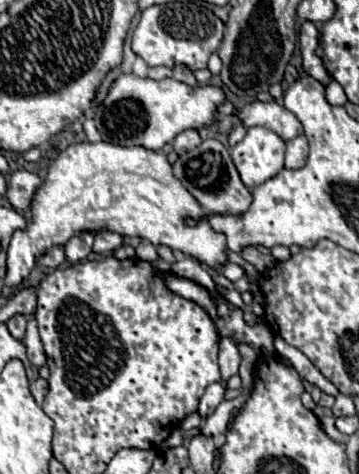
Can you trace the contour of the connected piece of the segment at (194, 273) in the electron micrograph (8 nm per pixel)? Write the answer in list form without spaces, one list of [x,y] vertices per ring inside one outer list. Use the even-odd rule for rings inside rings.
[[[192,257],[178,259],[178,261],[172,265],[172,273],[176,273],[178,277],[186,277],[186,279],[202,285],[202,287],[208,289],[210,293],[216,293],[216,283],[214,283],[212,277],[208,275],[208,271],[206,271],[198,261],[194,261]]]

